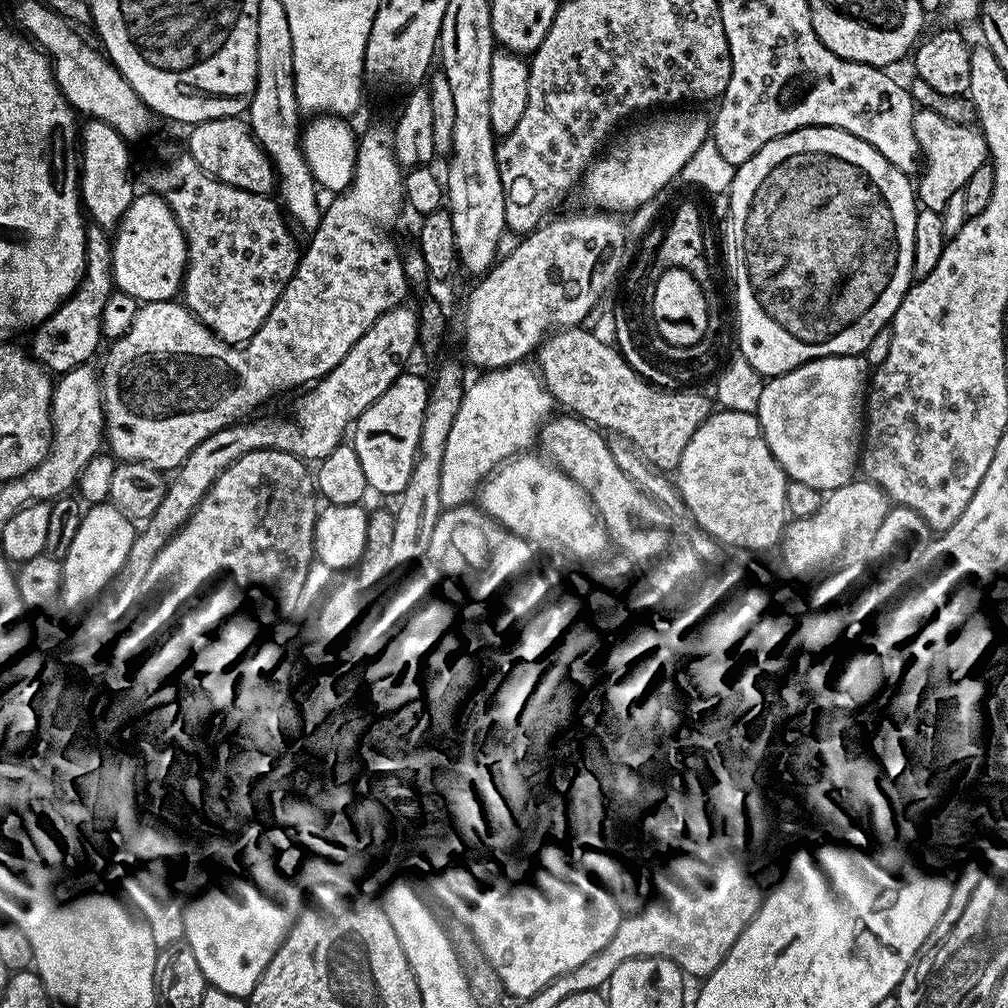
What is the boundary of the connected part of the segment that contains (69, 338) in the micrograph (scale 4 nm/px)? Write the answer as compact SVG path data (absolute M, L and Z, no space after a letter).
M92 226L88 228L84 277L80 279L74 294L70 294L67 300L58 306L58 310L54 310L54 314L50 314L50 318L43 320L31 333L31 355L39 360L49 373L63 374L72 368L89 363L88 359L95 354L96 347L102 344L102 309L106 306L106 298L110 298L112 291L112 241L109 233Z

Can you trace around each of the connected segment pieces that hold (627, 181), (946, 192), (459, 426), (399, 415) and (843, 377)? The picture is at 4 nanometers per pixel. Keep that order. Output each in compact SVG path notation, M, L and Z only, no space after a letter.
M672 110L669 116L638 125L625 138L617 156L601 155L593 163L582 181L584 196L592 203L589 205L612 214L624 214L663 193L667 184L681 175L683 167L709 139L710 120L696 112L680 111L684 110Z
M917 107L914 118L914 138L918 138L922 171L914 191L923 207L942 213L947 202L954 194L964 190L966 182L970 182L974 170L988 160L988 147L984 134L979 127L972 124L955 124L942 114L934 114L934 110Z
M521 362L505 368L493 368L465 387L442 454L442 478L438 482L441 509L463 509L463 504L477 495L480 485L494 469L533 447L541 428L553 415L552 395L545 388L537 369L526 365Z
M405 371L393 382L390 390L386 390L386 394L379 396L357 418L350 443L358 454L358 462L362 462L362 471L366 473L366 482L373 493L381 492L384 496L396 498L406 490L420 445L429 387L427 379Z
M863 355L854 356L823 356L817 360L806 362L794 370L790 370L781 376L771 377L765 383L762 390L762 398L758 402L758 410L755 416L760 419L762 434L774 454L774 458L782 466L782 470L788 475L789 480L806 482L806 486L814 486L822 494L834 491L838 486L846 486L857 475L858 465L860 463L860 454L862 451L862 441L864 439L864 425L866 423L866 393L870 387L870 365Z

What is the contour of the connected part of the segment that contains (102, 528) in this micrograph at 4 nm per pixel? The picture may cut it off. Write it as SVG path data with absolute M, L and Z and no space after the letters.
M111 502L91 505L85 511L82 526L78 526L78 535L60 570L60 603L65 609L87 609L103 596L108 583L122 570L122 562L130 554L137 531L137 525L127 520Z

